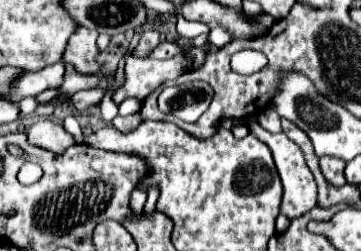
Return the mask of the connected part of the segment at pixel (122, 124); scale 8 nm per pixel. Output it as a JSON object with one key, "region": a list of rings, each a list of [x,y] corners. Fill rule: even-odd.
{"region":[[[135,113],[135,115],[129,115],[129,117],[115,117],[113,119],[113,125],[123,133],[123,131],[133,131],[137,125],[141,123],[141,117]]]}

